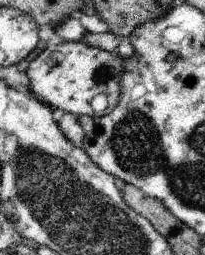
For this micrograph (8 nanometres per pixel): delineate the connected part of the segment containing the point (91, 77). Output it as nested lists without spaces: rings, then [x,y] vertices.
[[[63,42],[42,51],[38,57],[30,62],[25,73],[38,100],[47,103],[48,106],[52,105],[52,107],[64,109],[64,111],[75,116],[92,117],[98,115],[90,104],[97,93],[106,95],[109,101],[106,112],[112,111],[118,105],[120,101],[121,71],[125,70],[125,67],[126,63],[118,52],[103,51],[81,42]]]

